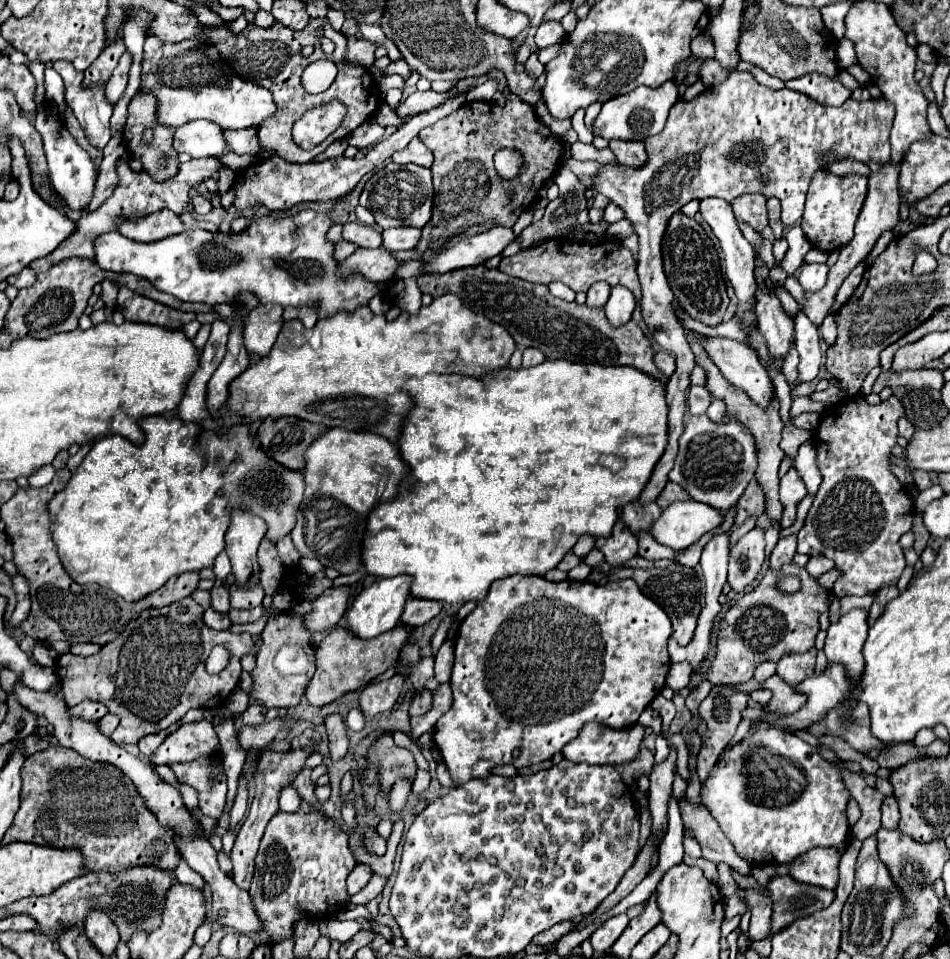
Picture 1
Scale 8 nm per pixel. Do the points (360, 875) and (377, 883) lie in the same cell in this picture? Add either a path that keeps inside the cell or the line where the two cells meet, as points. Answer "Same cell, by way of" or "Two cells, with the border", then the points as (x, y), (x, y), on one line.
Two cells, with the border (349, 896), (356, 895), (358, 892), (364, 889), (364, 887), (366, 887), (366, 885), (370, 881), (373, 873), (375, 872)

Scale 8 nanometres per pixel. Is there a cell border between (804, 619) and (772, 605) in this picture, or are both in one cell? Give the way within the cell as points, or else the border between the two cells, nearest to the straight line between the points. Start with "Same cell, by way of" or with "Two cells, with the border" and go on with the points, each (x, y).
Same cell, by way of (790, 608)

